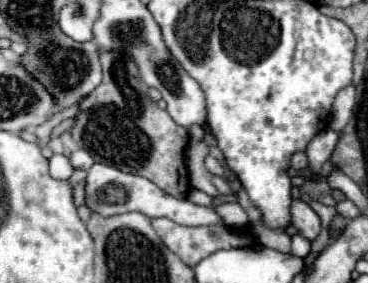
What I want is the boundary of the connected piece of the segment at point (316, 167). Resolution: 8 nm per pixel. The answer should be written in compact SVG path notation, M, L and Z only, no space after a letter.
M322 130L320 134L316 134L312 138L312 142L306 148L306 156L308 156L308 168L312 174L320 174L324 162L330 160L336 144L338 144L340 134L336 130Z

